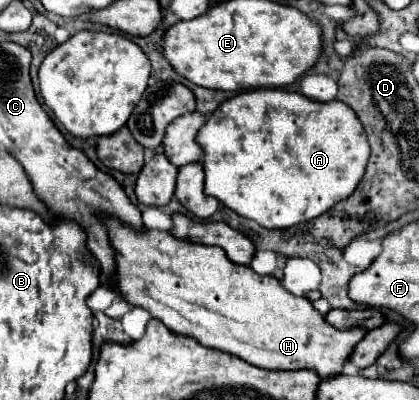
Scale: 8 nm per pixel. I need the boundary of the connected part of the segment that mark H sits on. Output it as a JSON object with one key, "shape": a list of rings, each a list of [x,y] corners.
{"shape":[[[102,216],[108,226],[112,246],[116,248],[116,286],[114,290],[132,306],[144,308],[152,318],[162,320],[170,330],[192,336],[200,344],[216,350],[230,352],[242,360],[268,368],[268,370],[300,370],[308,368],[320,376],[332,376],[346,364],[352,346],[356,346],[366,330],[350,328],[336,330],[324,322],[324,318],[314,310],[312,302],[304,296],[294,296],[288,292],[280,280],[274,276],[260,276],[250,266],[232,264],[220,248],[204,248],[204,244],[192,244],[174,238],[170,232],[144,230],[134,232],[116,218]]]}

